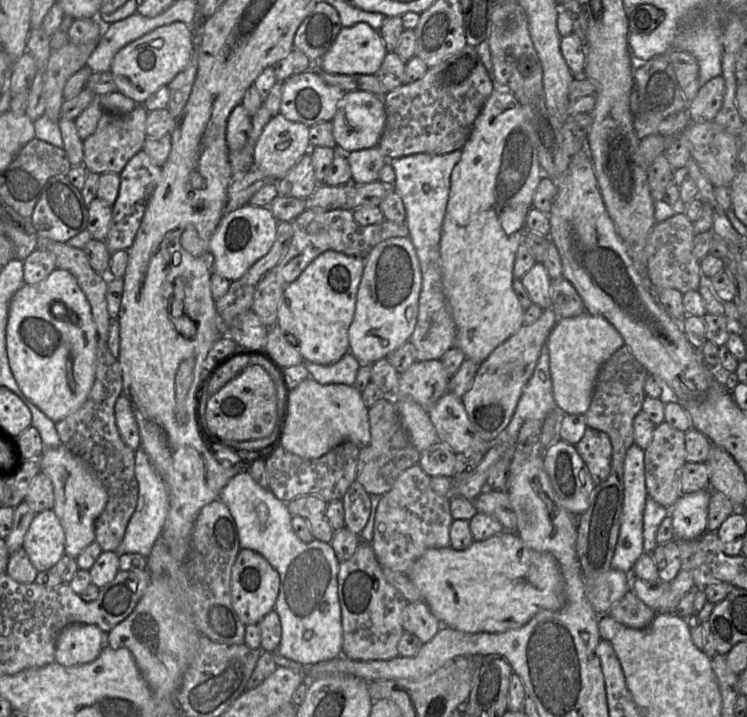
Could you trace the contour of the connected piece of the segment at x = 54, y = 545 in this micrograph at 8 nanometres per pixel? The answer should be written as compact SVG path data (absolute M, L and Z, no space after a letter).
M53 509L35 514L22 548L38 572L51 569L64 555L65 533Z

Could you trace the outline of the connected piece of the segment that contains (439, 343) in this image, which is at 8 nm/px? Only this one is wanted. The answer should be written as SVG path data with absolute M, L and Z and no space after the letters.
M455 150L448 154L418 153L389 160L395 171L395 181L391 189L402 199L409 238L415 247L422 274L417 323L409 338L414 346L417 361L440 360L444 353L455 345L456 327L442 282L440 239L451 174L461 156L462 151Z

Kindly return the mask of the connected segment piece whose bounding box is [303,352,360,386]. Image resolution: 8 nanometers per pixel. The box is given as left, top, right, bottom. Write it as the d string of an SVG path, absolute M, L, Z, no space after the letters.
M350 352L331 365L320 365L309 361L304 361L303 365L310 377L321 385L344 384L348 386L353 386L360 367L360 363Z

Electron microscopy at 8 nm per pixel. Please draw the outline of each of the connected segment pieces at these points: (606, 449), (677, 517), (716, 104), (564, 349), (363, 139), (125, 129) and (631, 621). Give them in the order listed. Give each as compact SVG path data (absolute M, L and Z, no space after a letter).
M587 426L575 448L588 467L594 485L607 480L612 460L612 445L609 436L603 431Z
M711 490L682 494L671 508L674 540L695 539L707 531Z
M718 75L700 87L696 97L689 102L691 122L714 120L720 110L725 92L725 80Z
M584 312L558 319L547 339L553 398L565 414L584 415L603 363L625 344L616 328L603 316Z
M367 91L346 92L332 120L336 152L353 151L376 147L382 137L386 124L386 111L383 97Z
M138 104L133 111L125 115L104 112L101 116L95 132L83 140L83 166L88 172L117 173L120 174L126 164L143 149L148 138L146 132L146 120L149 111Z
M632 591L611 607L607 615L617 622L633 629L643 629L657 613L642 602Z

